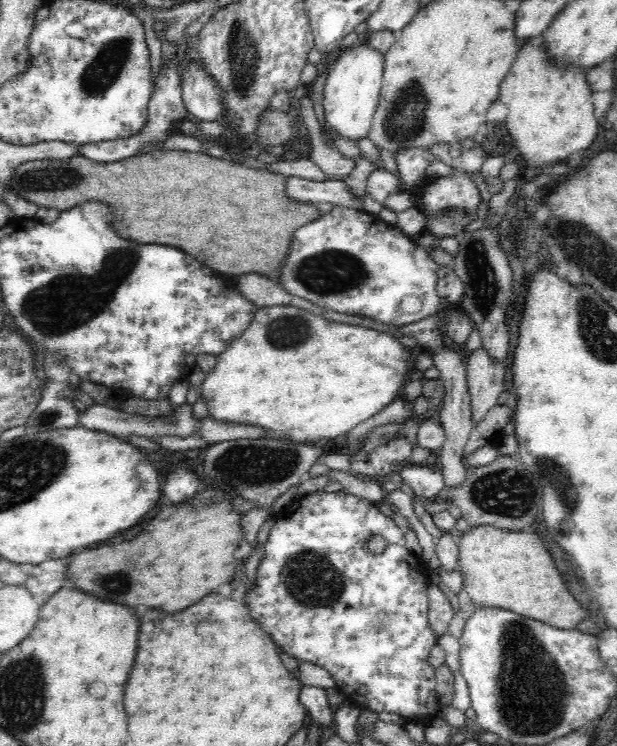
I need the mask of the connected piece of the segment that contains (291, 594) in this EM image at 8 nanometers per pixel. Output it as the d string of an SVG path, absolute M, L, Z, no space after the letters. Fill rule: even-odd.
M320 489L318 493L308 493L296 498L276 514L275 523L265 543L263 558L256 570L257 583L248 586L248 591L244 595L244 604L250 616L268 632L277 648L281 648L297 661L308 662L328 671L330 677L334 679L335 688L344 695L346 700L362 709L378 714L384 711L393 712L410 722L427 723L432 718L441 715L440 711L443 706L439 704L436 695L435 669L429 664L430 651L437 645L437 636L429 623L427 593L430 590L430 577L426 569L421 568L422 561L421 556L414 559L410 557L410 552L405 545L404 530L398 527L389 516L384 515L376 503L348 494L344 490L326 493ZM373 534L380 534L386 539L387 545L381 554L368 553L363 547L366 540Z

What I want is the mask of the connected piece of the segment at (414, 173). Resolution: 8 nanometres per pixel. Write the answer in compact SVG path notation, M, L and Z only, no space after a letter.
M424 147L400 149L394 155L399 178L404 183L405 191L414 191L414 188L417 188L422 181L424 171L435 159L435 156Z

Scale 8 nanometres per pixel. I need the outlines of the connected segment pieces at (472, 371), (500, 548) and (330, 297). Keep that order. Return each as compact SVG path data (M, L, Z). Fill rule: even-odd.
M484 347L473 350L465 361L470 411L475 425L498 404L498 398L504 392L506 368L504 363L496 363L492 357L488 357Z
M480 525L461 533L458 543L458 566L462 575L462 590L470 597L473 606L492 606L492 608L506 608L510 612L518 612L522 616L534 618L534 620L553 625L559 629L576 629L576 625L586 618L586 612L580 608L580 604L572 598L572 594L566 590L566 584L558 570L554 568L554 562L550 554L546 552L542 540L536 534L524 534L520 532L506 532L490 525Z
M336 206L330 212L320 216L319 220L302 225L294 232L292 248L287 253L286 260L282 260L282 264L279 265L277 282L291 295L302 297L331 311L348 314L348 316L374 318L384 324L402 327L428 318L443 309L444 305L436 290L439 268L440 265L430 254L396 225L390 225L380 217L363 210L356 211ZM406 296L416 296L422 300L422 306L418 312L402 311L400 302Z

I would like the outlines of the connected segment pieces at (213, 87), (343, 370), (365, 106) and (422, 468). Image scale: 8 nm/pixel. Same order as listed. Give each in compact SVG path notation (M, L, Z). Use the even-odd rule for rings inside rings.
M186 63L180 71L181 95L187 115L208 122L217 120L222 110L222 104L218 102L218 83L198 67L198 63Z
M290 305L257 308L254 319L242 336L216 357L217 363L212 372L199 386L200 397L207 404L210 419L220 423L260 424L274 436L292 438L289 441L297 444L325 443L346 435L360 422L384 410L395 401L394 398L401 397L399 390L413 370L410 353L396 338L362 326L326 322L315 313ZM302 322L306 322L306 338L298 342L296 348L284 350L284 346L288 346L284 340L296 340Z
M366 43L338 54L329 66L323 89L325 122L342 138L355 142L368 136L378 106L383 66L384 57Z
M413 464L402 468L399 472L404 484L413 489L414 494L420 498L435 500L437 492L445 486L442 472L434 464Z

